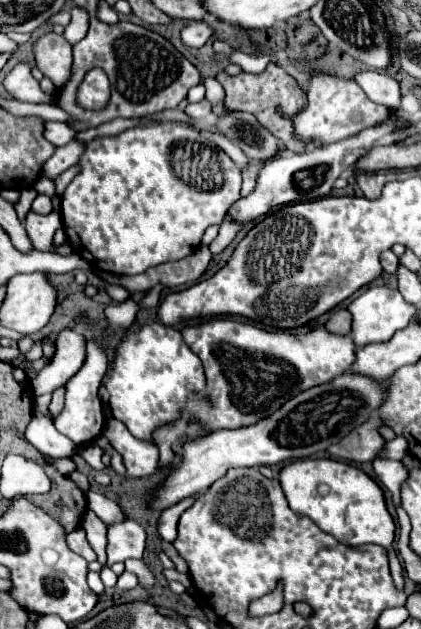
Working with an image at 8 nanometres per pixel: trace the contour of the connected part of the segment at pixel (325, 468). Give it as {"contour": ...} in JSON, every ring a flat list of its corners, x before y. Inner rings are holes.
{"contour":[[303,458,287,462,279,472,285,498,295,514,311,518,323,532,335,536,347,546,379,544,389,550,393,584,403,590,403,568,391,548,395,536,393,518,385,506,383,490,359,468,333,458]]}

